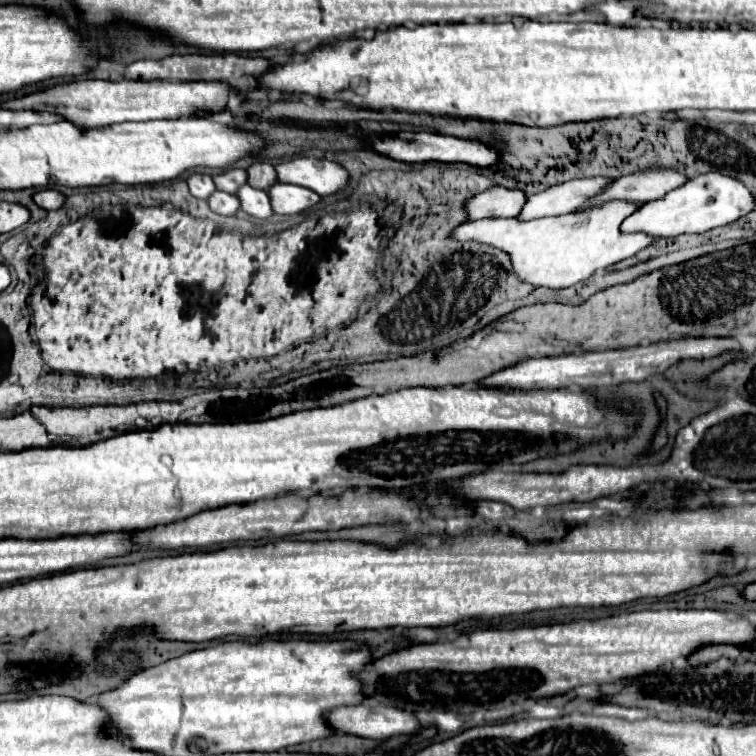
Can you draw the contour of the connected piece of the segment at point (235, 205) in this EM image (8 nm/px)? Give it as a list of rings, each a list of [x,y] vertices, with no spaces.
[[[215,190],[211,194],[211,198],[207,198],[207,202],[209,202],[211,210],[221,214],[221,216],[233,216],[239,210],[239,198],[235,194],[229,194],[229,192]]]

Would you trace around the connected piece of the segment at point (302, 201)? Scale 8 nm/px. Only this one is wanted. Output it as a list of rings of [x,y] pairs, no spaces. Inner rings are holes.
[[[279,182],[267,190],[267,196],[271,200],[271,208],[275,214],[299,214],[321,200],[309,188]]]

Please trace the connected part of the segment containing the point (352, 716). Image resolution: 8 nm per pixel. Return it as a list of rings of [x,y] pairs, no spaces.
[[[371,702],[335,708],[325,714],[325,724],[331,726],[333,732],[371,740],[385,740],[397,734],[413,734],[419,730],[419,722],[411,712]]]

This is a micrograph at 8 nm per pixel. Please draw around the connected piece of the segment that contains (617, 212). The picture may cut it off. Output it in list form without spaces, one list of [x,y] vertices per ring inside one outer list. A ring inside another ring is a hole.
[[[611,200],[599,206],[553,216],[553,218],[537,218],[537,220],[517,220],[517,218],[491,218],[491,220],[475,220],[461,224],[455,228],[455,240],[475,240],[491,246],[499,246],[511,254],[513,270],[521,280],[527,280],[535,286],[549,288],[567,288],[577,282],[587,280],[595,270],[617,264],[625,258],[635,256],[639,250],[653,244],[657,238],[645,232],[623,234],[621,222],[637,212],[643,204],[633,200]]]

